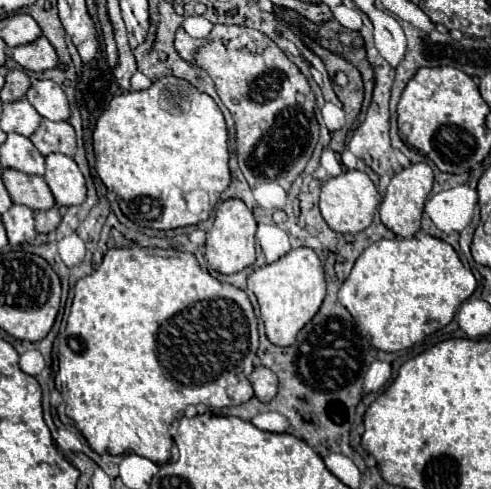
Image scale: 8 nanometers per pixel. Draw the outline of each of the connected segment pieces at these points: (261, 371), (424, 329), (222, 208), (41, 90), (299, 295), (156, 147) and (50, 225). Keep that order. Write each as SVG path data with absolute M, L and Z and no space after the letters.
M257 366L248 376L248 380L255 390L255 396L261 402L271 402L277 394L277 376L265 368L265 366Z
M417 232L413 238L381 238L367 246L357 258L349 278L343 282L339 290L339 302L351 312L361 334L365 336L365 340L369 340L369 344L373 344L373 348L383 352L399 352L413 346L415 342L421 342L437 328L447 326L461 302L465 302L475 292L475 286L475 276L463 266L451 244Z
M241 200L221 202L215 214L215 222L207 232L205 258L209 262L209 268L221 274L235 274L249 268L255 262L255 228L257 222L253 218L253 212Z
M53 80L35 82L27 92L27 100L47 120L53 120L53 122L69 120L67 96L61 90L61 86L55 84Z
M295 248L281 260L257 268L249 280L247 288L257 296L261 308L261 320L265 324L265 334L269 342L277 346L293 344L297 332L315 316L325 298L325 274L321 260L311 248Z
M165 76L147 90L119 94L97 120L92 134L95 166L107 190L117 194L121 212L143 228L171 230L191 226L209 218L221 192L229 186L227 126L215 100L199 92L187 80Z
M57 208L35 214L35 228L39 234L49 234L51 230L55 230L59 226L59 222L61 222L61 214Z

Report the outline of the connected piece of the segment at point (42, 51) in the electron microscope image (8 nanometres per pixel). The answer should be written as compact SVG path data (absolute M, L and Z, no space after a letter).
M41 36L31 44L13 48L13 60L17 64L21 64L25 70L43 72L43 70L57 66L57 52L49 44L49 40L45 36Z

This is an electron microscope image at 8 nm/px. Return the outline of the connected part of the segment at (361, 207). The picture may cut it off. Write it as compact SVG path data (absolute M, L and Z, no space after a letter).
M349 170L349 172L343 172L341 176L331 178L321 188L319 208L321 208L323 220L329 224L331 230L335 230L339 234L357 234L371 224L379 202L381 202L381 196L377 192L375 184L369 180L369 176L359 170Z

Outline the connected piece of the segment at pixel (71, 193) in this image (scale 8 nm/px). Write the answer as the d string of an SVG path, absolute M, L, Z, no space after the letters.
M49 154L45 158L45 182L51 188L59 206L73 206L85 200L85 178L75 160L65 154Z

